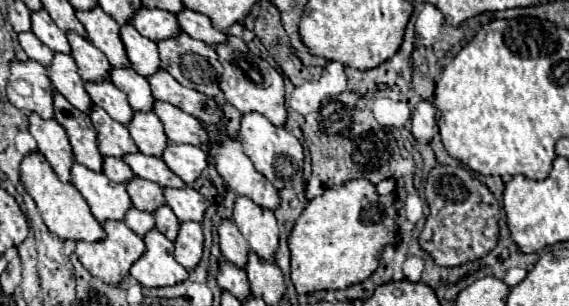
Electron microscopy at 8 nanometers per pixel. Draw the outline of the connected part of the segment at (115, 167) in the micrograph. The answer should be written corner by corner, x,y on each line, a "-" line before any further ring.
106,158
104,160
104,174
118,184
126,184
134,178
134,172
122,158

